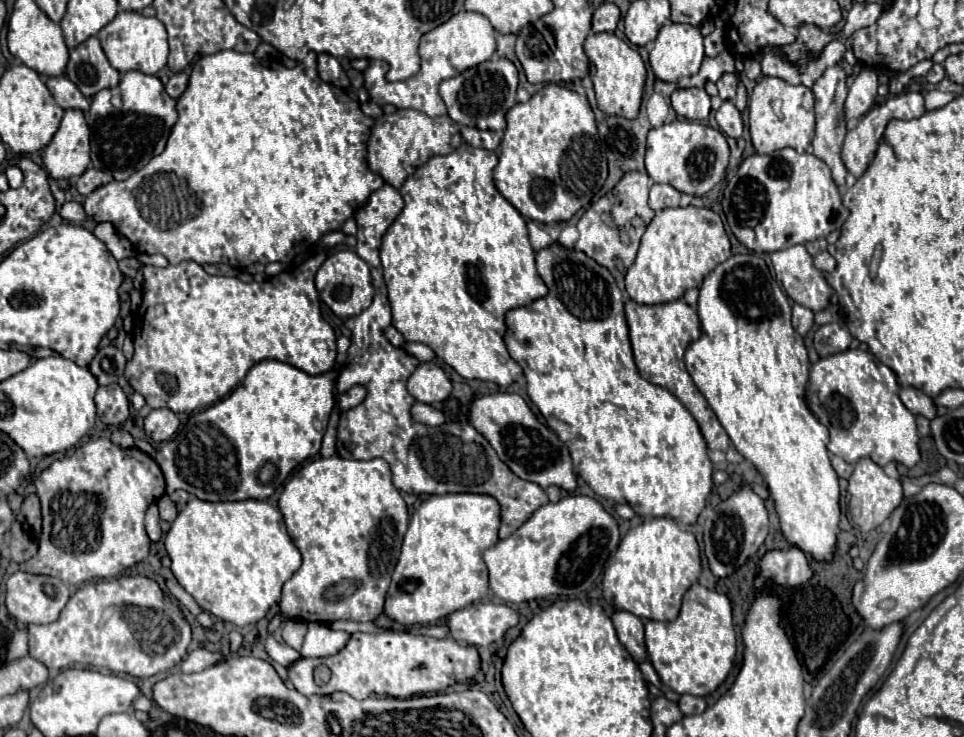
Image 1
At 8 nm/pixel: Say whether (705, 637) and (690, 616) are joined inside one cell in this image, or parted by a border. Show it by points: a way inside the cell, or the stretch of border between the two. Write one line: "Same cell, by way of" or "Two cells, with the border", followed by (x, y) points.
Same cell, by way of (708, 629)

